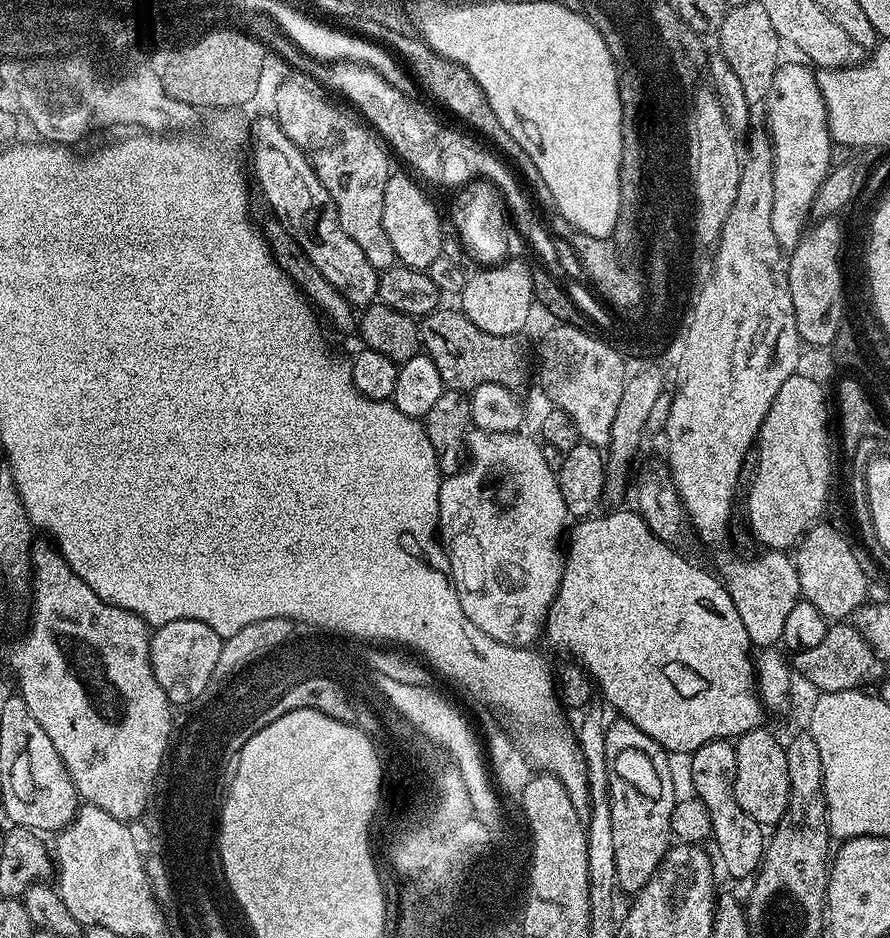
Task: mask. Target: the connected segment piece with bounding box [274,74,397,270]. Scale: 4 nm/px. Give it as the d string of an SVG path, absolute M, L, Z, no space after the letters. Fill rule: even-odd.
M292 74L277 83L274 89L276 120L282 130L286 130L286 138L290 138L290 142L308 156L314 174L318 174L338 210L342 230L358 242L370 266L377 270L392 267L397 263L394 246L390 238L386 238L386 226L382 226L382 202L390 175L389 149L355 111L333 99L318 82Z

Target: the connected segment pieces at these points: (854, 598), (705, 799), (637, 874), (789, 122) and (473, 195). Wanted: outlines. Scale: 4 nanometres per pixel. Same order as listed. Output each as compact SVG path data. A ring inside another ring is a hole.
M818 522L804 535L795 549L794 563L798 570L801 597L814 602L829 621L840 622L864 607L869 599L870 578L864 573L859 558L852 553L847 538L824 523Z
M711 740L697 752L691 753L692 788L695 799L706 806L712 822L711 837L716 840L716 850L724 868L736 880L755 877L764 858L766 832L734 798L734 778L736 777L736 746L732 740Z
M616 718L605 730L606 766L609 774L609 794L612 802L614 832L614 866L617 867L617 885L621 893L641 892L658 870L670 845L673 843L672 815L678 799L676 784L672 781L672 768L668 765L669 753L650 734L642 734L634 722Z
M781 63L774 74L772 89L766 101L768 107L766 131L772 138L774 170L771 222L774 238L785 252L795 249L804 235L813 200L823 180L831 171L833 163L834 141L828 132L826 102L822 102L822 90L816 81L816 72L807 63L799 63Z
M477 178L463 185L456 193L454 212L456 226L463 244L469 252L486 266L495 266L507 259L519 259L526 252L526 241L517 231L513 219L506 212L507 203L496 185L483 178Z

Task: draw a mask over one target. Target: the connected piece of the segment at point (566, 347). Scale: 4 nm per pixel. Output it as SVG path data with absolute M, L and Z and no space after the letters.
M557 324L539 341L540 344L540 384L544 392L553 400L557 409L565 411L573 419L581 441L595 448L607 449L610 440L610 426L614 422L614 410L618 410L618 398L624 393L624 360L604 340L591 336L591 331L575 328L569 324Z

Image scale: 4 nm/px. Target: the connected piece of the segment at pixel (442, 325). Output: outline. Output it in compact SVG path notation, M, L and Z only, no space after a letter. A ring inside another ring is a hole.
M437 310L423 317L420 324L420 342L423 351L438 366L445 389L471 393L483 384L500 384L504 388L519 390L528 380L528 352L519 335L499 336L478 330L463 312Z

